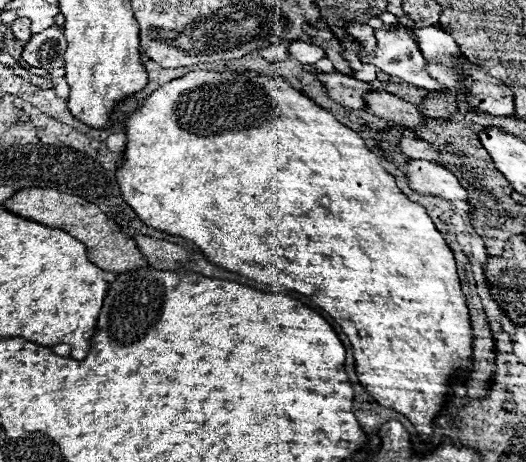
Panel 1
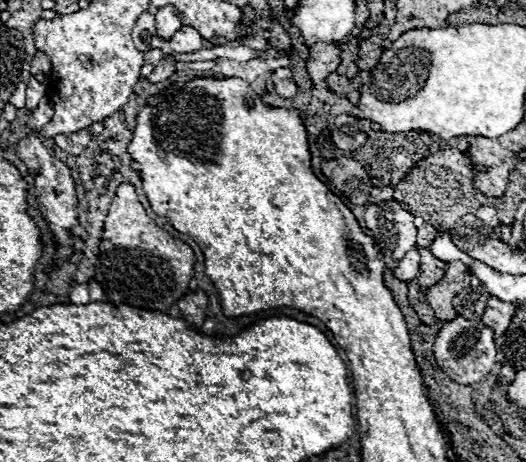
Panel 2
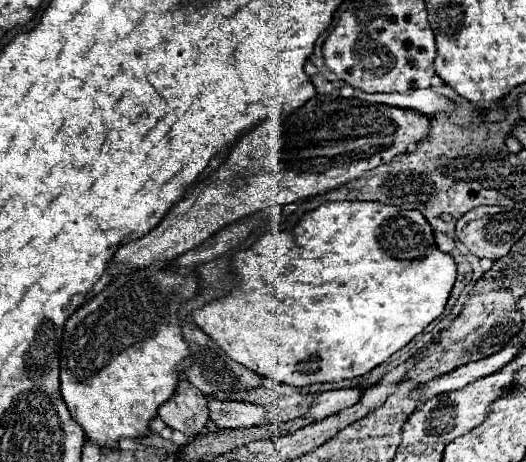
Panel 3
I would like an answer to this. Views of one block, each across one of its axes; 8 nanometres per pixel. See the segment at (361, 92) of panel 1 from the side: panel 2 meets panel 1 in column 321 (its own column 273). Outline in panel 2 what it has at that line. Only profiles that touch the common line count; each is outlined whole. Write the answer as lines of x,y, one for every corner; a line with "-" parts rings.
278,68
278,70
274,70
272,82
274,82
274,86
276,86
276,92
278,92
282,98
292,98
292,96
298,92
298,86
296,86
296,82
292,80
292,70
290,70
290,68

